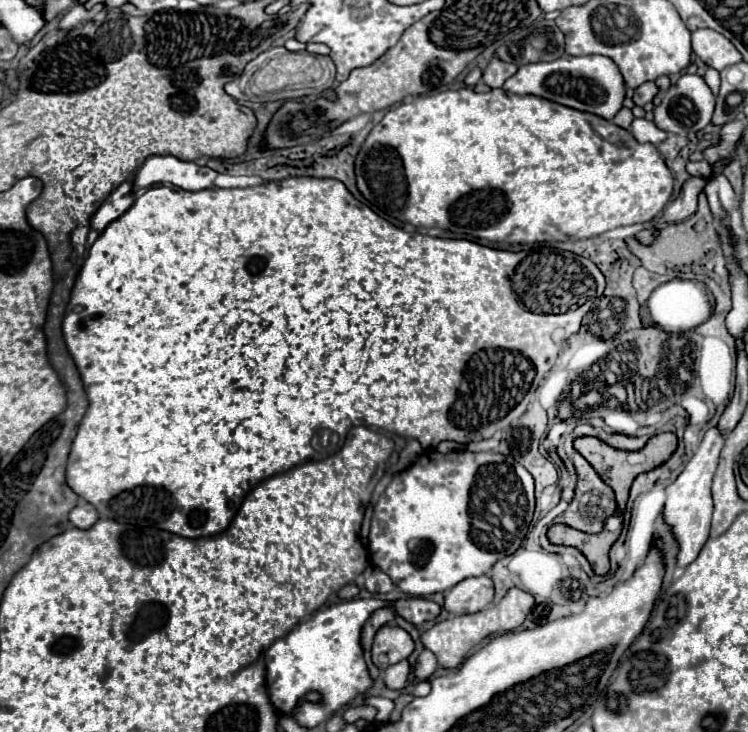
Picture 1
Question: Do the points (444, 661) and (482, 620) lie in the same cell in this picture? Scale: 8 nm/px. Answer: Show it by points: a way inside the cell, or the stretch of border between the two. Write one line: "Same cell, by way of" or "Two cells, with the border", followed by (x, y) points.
Same cell, by way of (462, 638)

